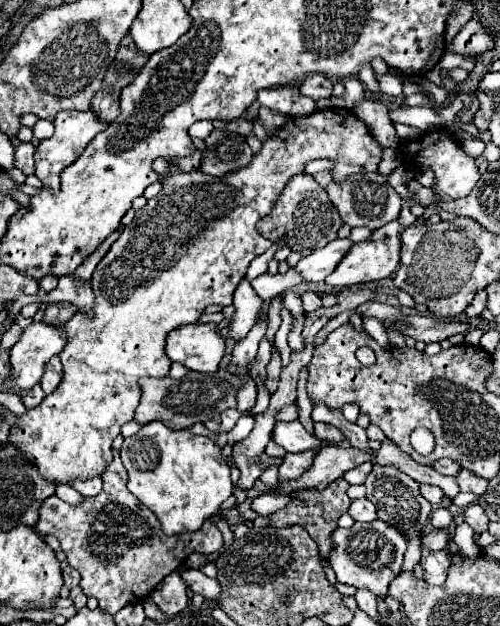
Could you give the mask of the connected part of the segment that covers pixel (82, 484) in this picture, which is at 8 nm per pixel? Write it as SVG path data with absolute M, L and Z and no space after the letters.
M91 477L91 479L75 479L71 481L71 487L77 489L83 497L93 497L101 491L101 477Z

